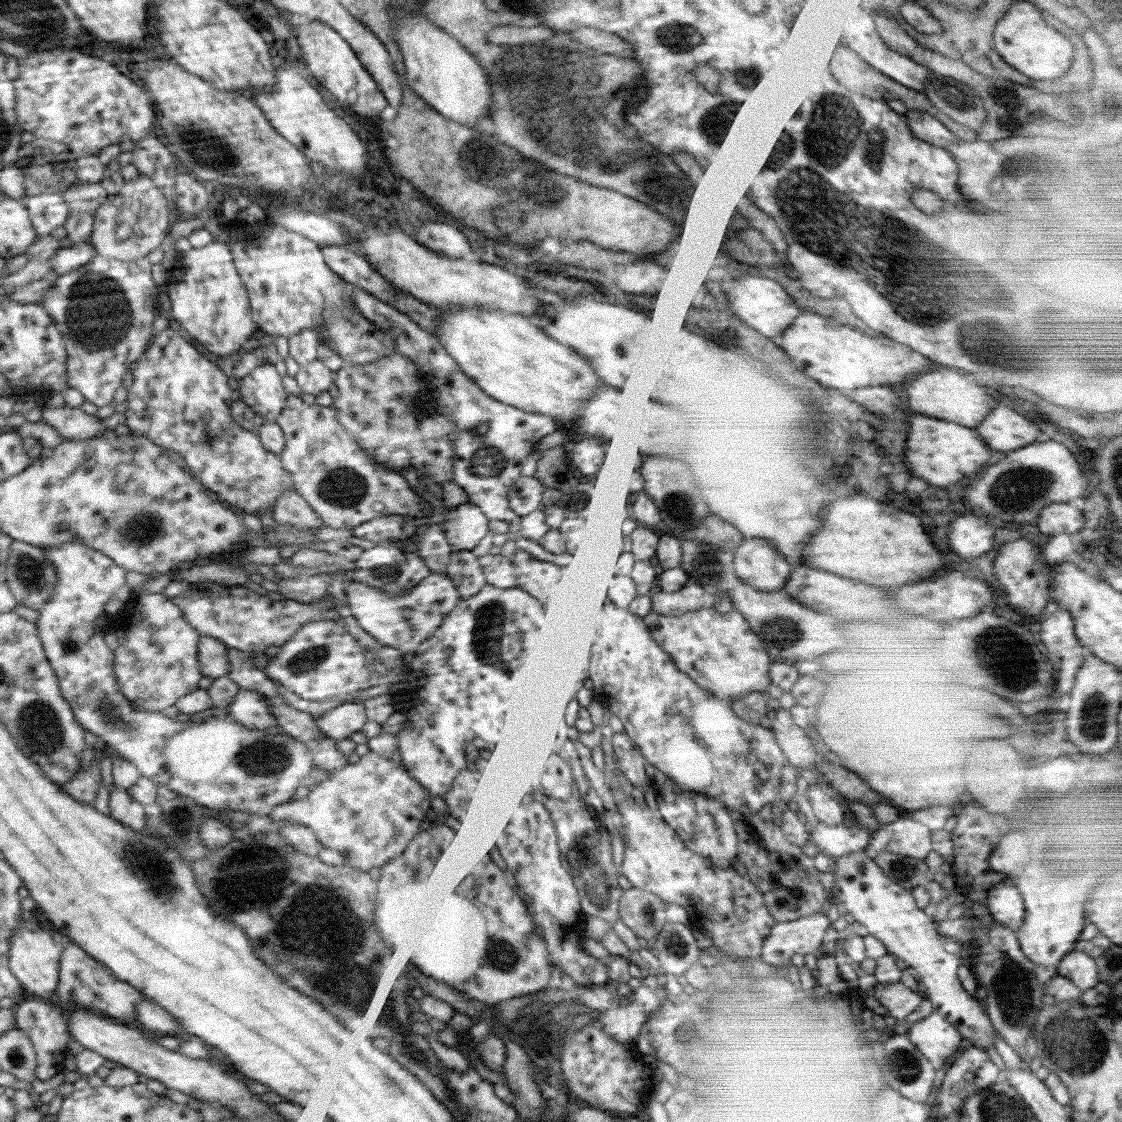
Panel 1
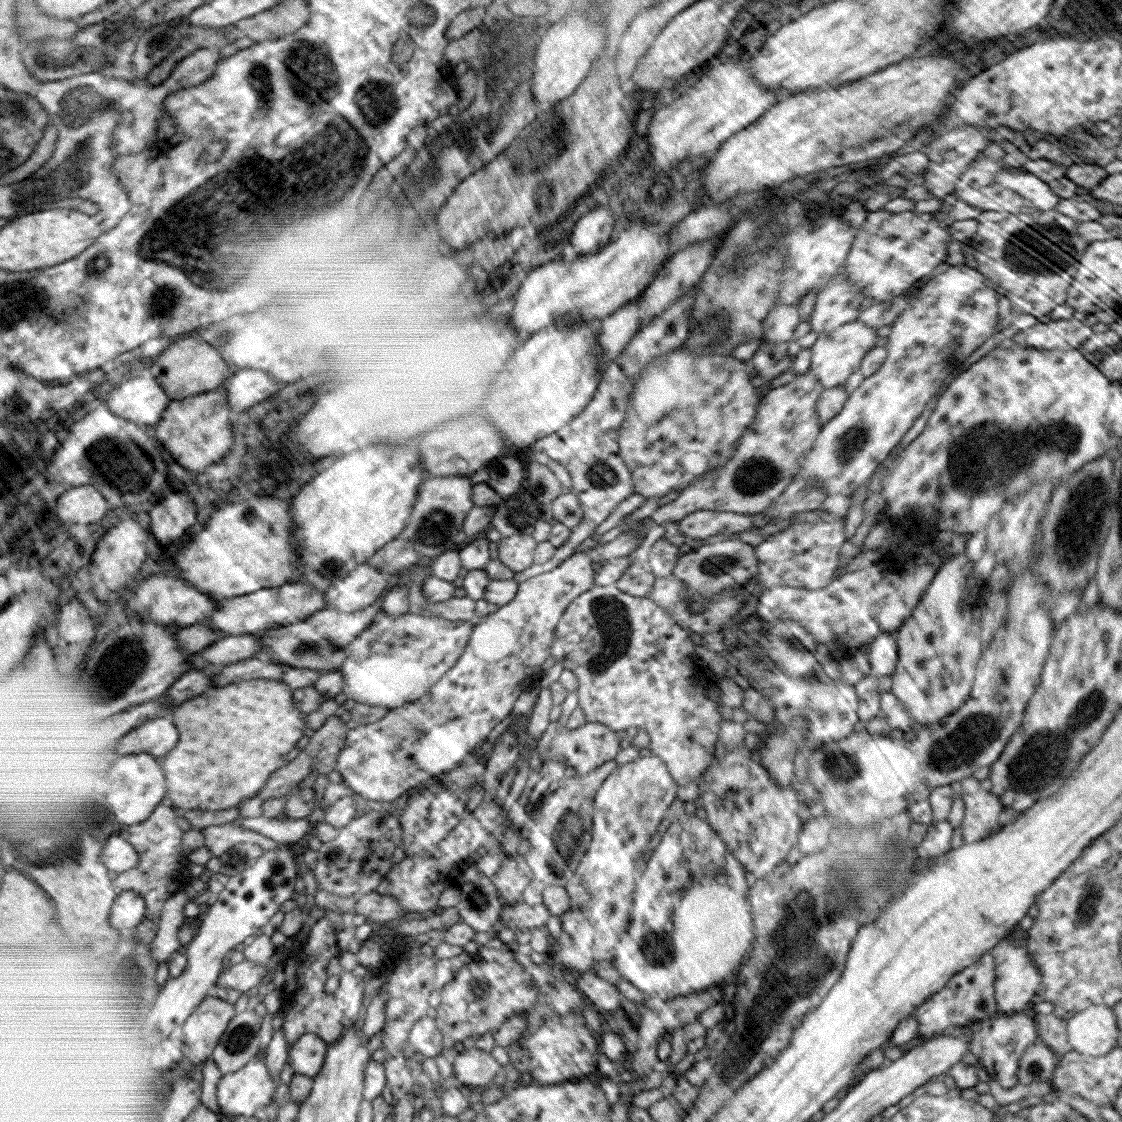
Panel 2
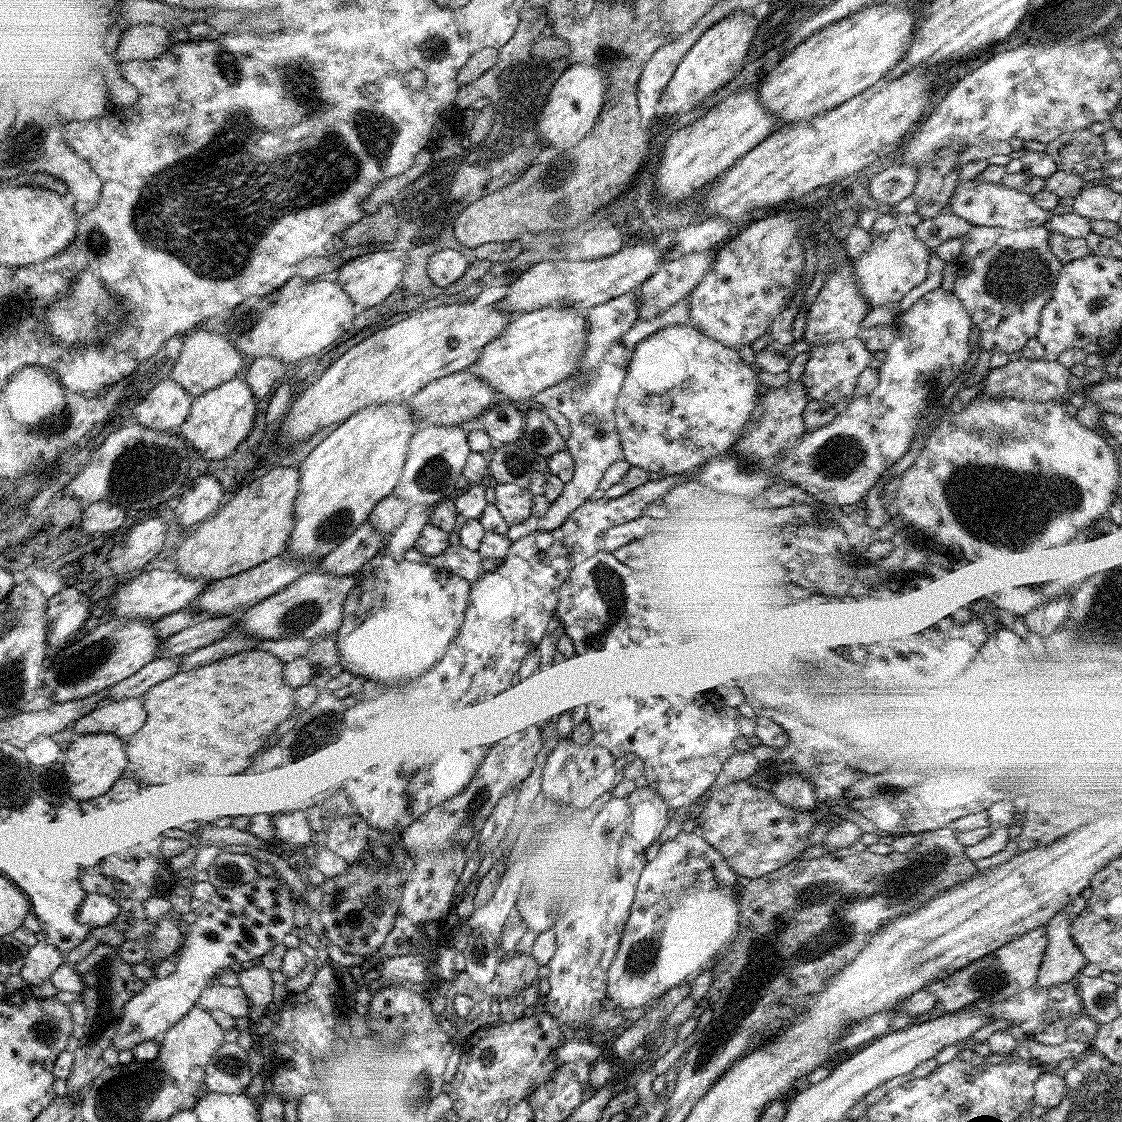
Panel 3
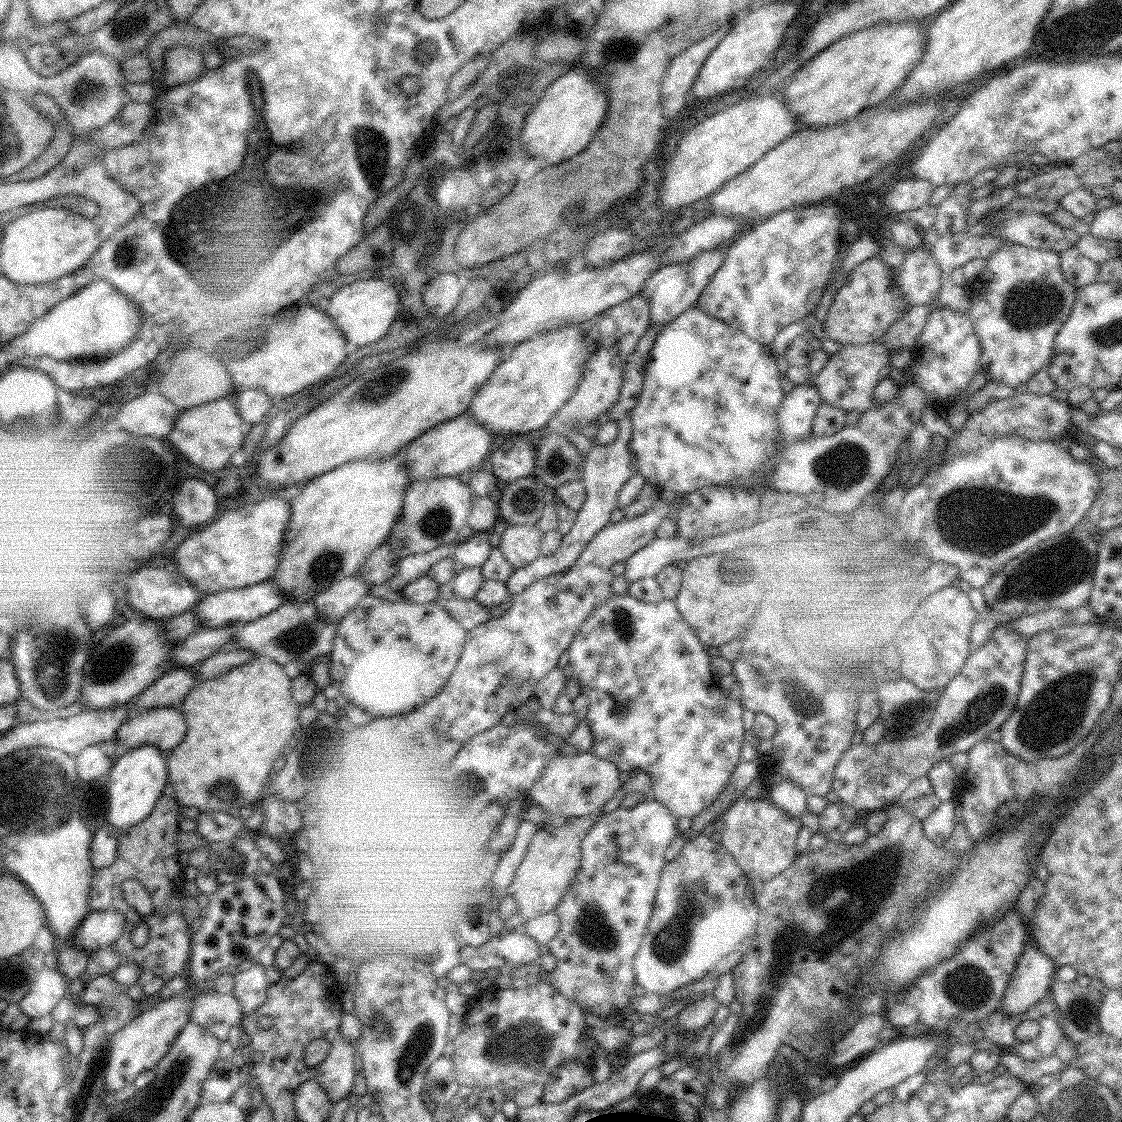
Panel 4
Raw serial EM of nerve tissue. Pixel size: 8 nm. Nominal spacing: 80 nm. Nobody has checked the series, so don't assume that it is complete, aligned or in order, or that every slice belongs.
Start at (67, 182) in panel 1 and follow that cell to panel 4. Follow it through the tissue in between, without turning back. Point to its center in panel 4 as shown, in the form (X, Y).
(1098, 169)

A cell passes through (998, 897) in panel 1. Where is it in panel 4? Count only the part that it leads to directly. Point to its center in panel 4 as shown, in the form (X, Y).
(99, 930)

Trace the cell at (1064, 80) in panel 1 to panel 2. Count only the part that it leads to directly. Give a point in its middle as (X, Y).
(34, 24)

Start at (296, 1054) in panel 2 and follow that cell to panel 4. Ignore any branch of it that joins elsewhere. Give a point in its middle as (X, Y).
(313, 1104)

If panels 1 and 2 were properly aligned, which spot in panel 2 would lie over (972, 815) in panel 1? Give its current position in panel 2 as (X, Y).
(159, 818)

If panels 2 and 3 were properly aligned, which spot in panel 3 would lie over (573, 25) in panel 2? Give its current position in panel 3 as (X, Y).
(591, 62)

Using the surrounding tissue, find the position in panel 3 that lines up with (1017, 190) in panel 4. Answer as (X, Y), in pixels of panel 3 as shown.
(999, 175)

